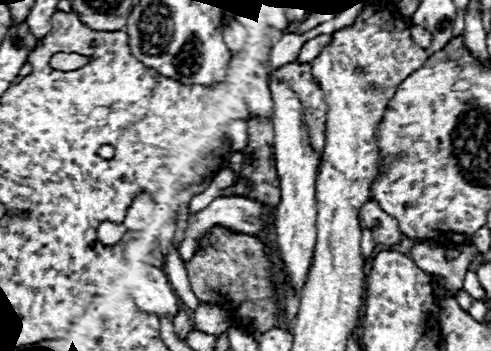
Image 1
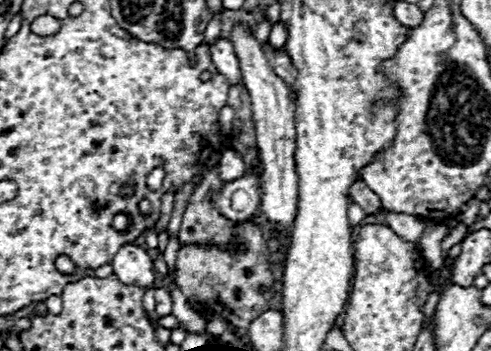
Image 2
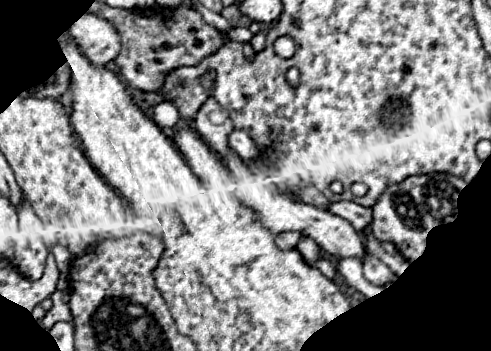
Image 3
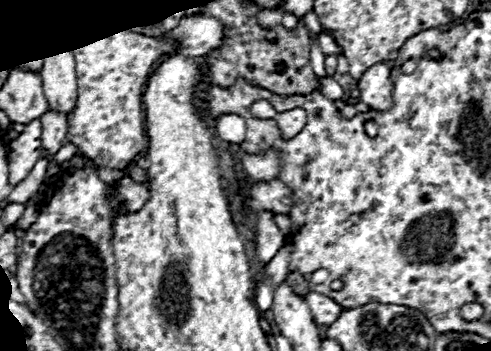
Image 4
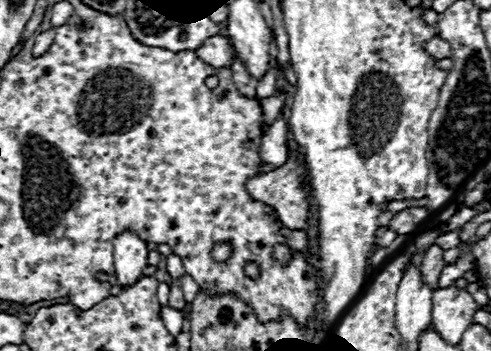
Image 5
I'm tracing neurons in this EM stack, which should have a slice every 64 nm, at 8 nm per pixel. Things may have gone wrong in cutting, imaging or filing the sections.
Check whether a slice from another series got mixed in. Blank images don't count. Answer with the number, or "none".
none

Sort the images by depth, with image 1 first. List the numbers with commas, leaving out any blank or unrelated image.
1, 2, 3, 4, 5

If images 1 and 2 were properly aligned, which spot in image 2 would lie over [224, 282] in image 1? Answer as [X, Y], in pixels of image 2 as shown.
[209, 266]

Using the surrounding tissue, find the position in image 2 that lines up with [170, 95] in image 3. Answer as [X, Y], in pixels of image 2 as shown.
[258, 245]

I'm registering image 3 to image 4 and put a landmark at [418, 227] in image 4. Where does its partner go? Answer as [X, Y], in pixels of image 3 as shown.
[378, 108]

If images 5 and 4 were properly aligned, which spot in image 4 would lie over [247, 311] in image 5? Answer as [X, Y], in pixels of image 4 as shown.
[260, 72]

